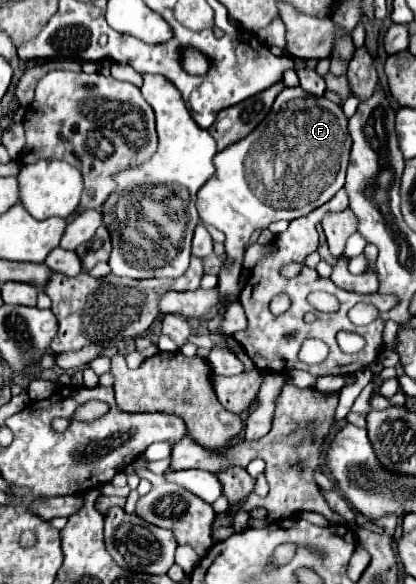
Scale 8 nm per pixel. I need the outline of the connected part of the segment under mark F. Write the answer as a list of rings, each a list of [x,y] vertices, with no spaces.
[[[284,87],[272,105],[272,111],[258,125],[258,129],[254,129],[246,139],[214,155],[216,171],[198,191],[196,209],[204,223],[220,229],[226,235],[226,255],[232,265],[222,265],[220,273],[232,277],[240,275],[244,251],[256,229],[264,229],[274,221],[292,221],[296,217],[304,217],[330,201],[342,189],[350,157],[350,135],[346,123],[348,119],[344,117],[340,105],[324,97],[314,97],[302,87]]]

